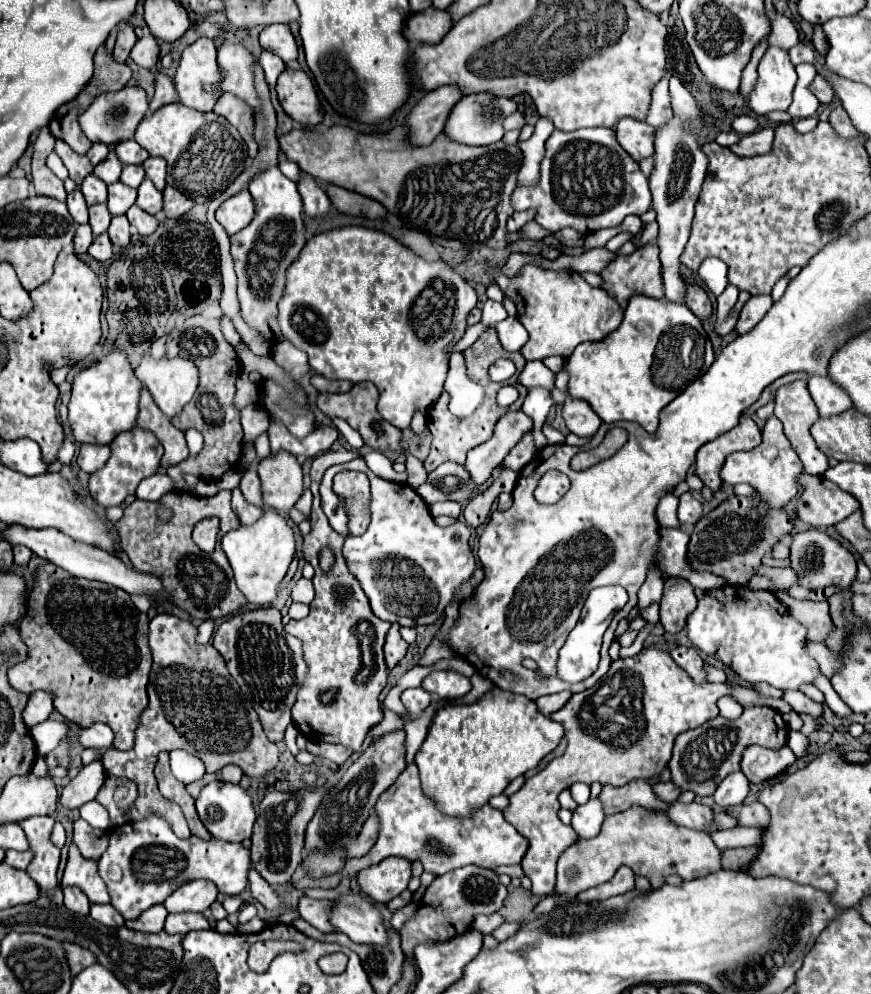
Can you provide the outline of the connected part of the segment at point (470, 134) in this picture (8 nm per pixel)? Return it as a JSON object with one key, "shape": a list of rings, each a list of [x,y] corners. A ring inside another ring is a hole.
{"shape":[[[478,92],[478,94],[468,94],[462,100],[458,100],[458,104],[454,104],[448,122],[446,122],[446,136],[450,140],[458,140],[460,144],[466,146],[488,146],[494,144],[498,140],[502,140],[504,136],[504,118],[514,114],[518,110],[518,104],[512,98],[504,98],[504,96],[490,96],[488,92]]]}

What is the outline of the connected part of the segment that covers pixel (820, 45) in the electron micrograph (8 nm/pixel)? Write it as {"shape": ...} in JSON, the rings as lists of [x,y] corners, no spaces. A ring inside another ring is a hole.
{"shape":[[[820,26],[814,28],[812,44],[814,44],[814,48],[816,48],[816,52],[818,52],[820,56],[826,56],[826,52],[828,52],[828,40],[826,40],[826,36],[824,36],[824,32],[822,32]]]}

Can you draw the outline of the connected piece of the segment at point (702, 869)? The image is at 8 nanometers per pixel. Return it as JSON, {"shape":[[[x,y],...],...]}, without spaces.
{"shape":[[[642,806],[628,808],[626,812],[606,816],[602,832],[596,838],[578,840],[560,856],[554,890],[558,896],[556,906],[568,906],[580,892],[612,880],[620,866],[630,866],[638,876],[648,878],[652,888],[660,888],[670,874],[694,880],[720,870],[720,850],[712,844],[712,838],[706,832],[670,824],[662,812],[646,810]]]}

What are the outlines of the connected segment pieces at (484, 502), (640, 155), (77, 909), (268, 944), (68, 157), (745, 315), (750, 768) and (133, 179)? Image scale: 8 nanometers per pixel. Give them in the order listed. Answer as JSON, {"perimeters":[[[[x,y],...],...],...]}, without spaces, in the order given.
{"perimeters":[[[[492,484],[488,490],[476,494],[470,504],[464,508],[464,518],[466,518],[466,524],[472,526],[472,528],[478,528],[480,524],[486,522],[488,514],[490,514],[490,506],[492,502],[496,500],[496,496],[500,494],[500,488],[496,484]]],[[[622,118],[616,126],[616,136],[620,146],[636,162],[650,158],[654,154],[654,134],[656,134],[656,128],[634,118]]],[[[64,888],[64,906],[80,916],[88,916],[90,912],[90,900],[86,900],[80,888]]],[[[291,940],[256,942],[250,946],[248,952],[248,966],[250,966],[254,972],[264,972],[264,970],[268,970],[270,962],[272,962],[278,954],[288,952],[288,950],[302,950],[302,946]]],[[[56,139],[54,151],[61,158],[64,166],[70,172],[70,178],[76,182],[76,186],[82,184],[82,180],[92,174],[92,164],[86,155],[79,155],[64,141]]],[[[766,294],[766,296],[750,296],[750,300],[744,304],[744,308],[740,312],[736,332],[738,334],[750,332],[766,316],[770,306],[772,306],[772,296],[770,294]]],[[[750,746],[744,750],[742,772],[752,784],[762,784],[796,762],[796,756],[788,746],[780,750],[766,750],[762,746]]],[[[124,166],[120,182],[124,182],[130,188],[138,188],[144,180],[144,168],[142,166]]]]}

